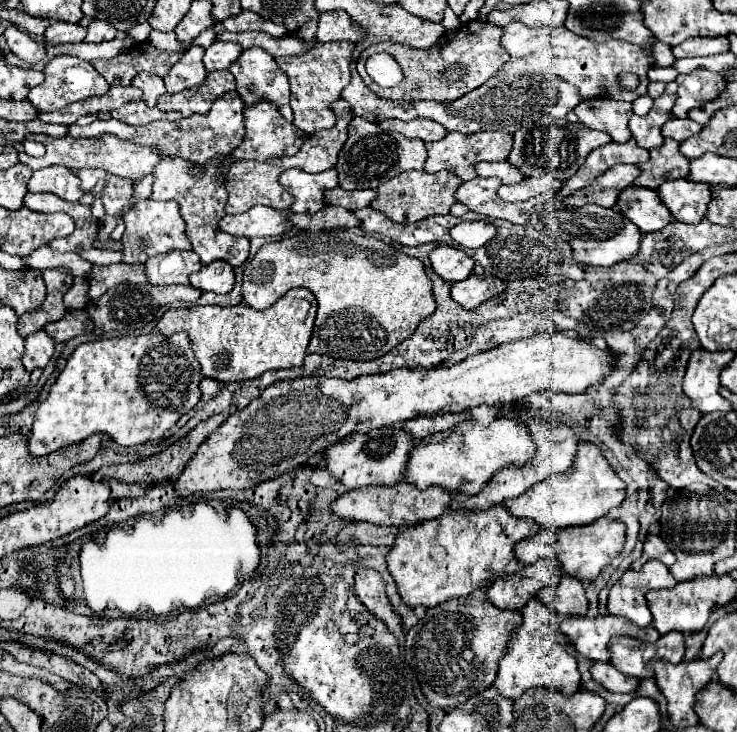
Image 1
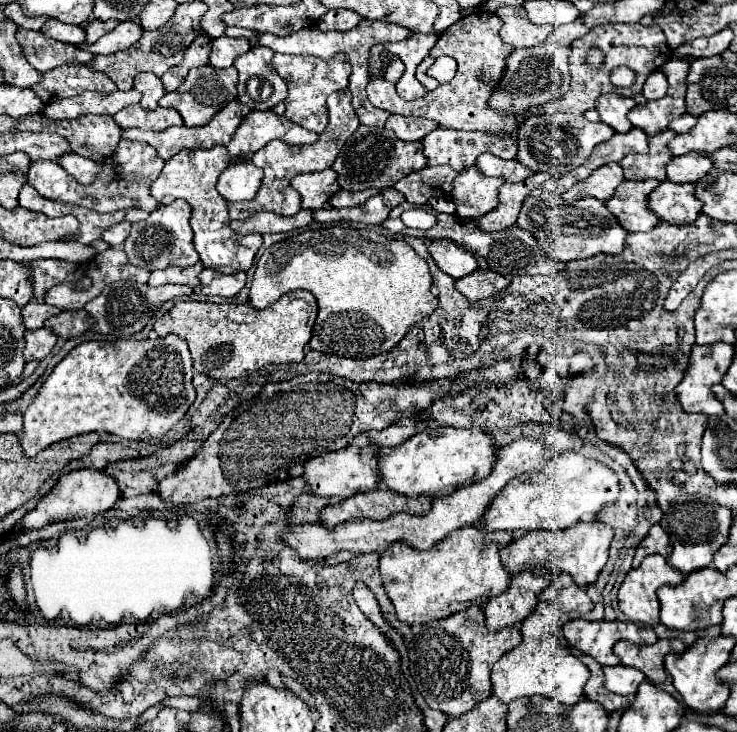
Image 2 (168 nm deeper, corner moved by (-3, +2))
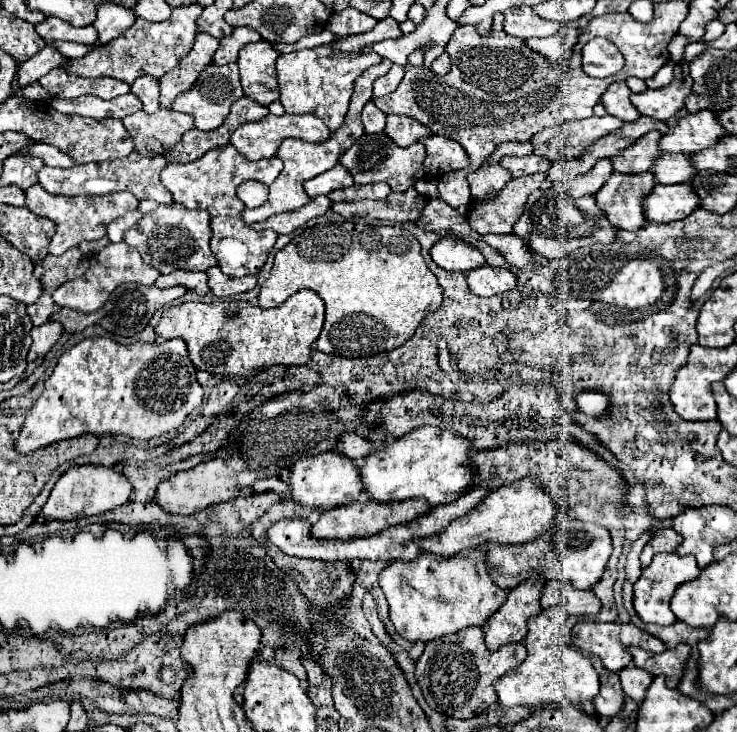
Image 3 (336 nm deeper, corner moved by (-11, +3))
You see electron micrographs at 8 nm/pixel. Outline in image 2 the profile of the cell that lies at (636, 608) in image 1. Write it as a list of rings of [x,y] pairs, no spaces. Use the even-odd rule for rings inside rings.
[[[649,555],[643,559],[639,569],[631,569],[625,577],[625,581],[619,587],[617,599],[619,599],[619,609],[625,613],[629,621],[643,623],[643,625],[657,625],[659,623],[659,601],[655,591],[663,585],[679,585],[685,577],[675,571],[673,567],[667,565],[667,561],[661,555]]]

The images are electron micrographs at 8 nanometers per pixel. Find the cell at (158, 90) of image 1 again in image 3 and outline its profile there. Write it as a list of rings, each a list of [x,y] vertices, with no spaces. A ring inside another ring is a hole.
[[[141,76],[131,84],[131,94],[143,102],[143,110],[153,114],[159,110],[159,82],[151,76]]]

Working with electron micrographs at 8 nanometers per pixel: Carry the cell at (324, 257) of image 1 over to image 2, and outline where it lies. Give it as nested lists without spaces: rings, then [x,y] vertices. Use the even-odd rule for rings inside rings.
[[[325,225],[273,243],[259,257],[249,301],[253,307],[265,309],[291,289],[307,289],[319,303],[309,347],[351,359],[393,349],[411,325],[437,309],[425,259],[405,241],[379,235],[373,229]]]

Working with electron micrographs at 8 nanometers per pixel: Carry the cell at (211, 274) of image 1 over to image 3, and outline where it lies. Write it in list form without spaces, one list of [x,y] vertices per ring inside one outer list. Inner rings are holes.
[[[219,266],[207,270],[209,276],[209,288],[215,296],[233,296],[241,292],[249,292],[255,288],[257,278],[255,276],[241,276],[241,278],[231,278],[221,272]]]

